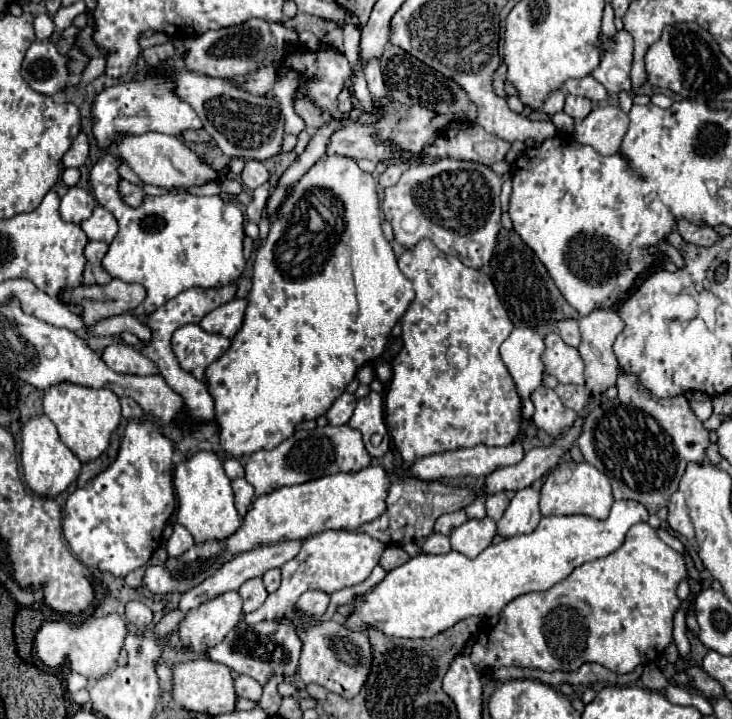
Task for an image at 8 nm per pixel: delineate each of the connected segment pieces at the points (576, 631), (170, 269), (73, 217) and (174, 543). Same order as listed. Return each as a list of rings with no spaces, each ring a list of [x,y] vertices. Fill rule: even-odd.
[[[641,522],[631,526],[627,538],[619,550],[611,552],[609,556],[597,558],[593,562],[585,562],[577,566],[565,580],[555,584],[545,592],[529,592],[515,600],[511,600],[499,614],[497,624],[491,620],[481,630],[477,642],[471,650],[471,662],[479,672],[497,670],[501,666],[521,666],[531,670],[545,670],[545,672],[575,672],[585,662],[597,662],[611,672],[627,674],[635,666],[645,666],[657,660],[665,648],[673,642],[673,616],[677,610],[685,614],[691,612],[691,600],[701,592],[701,584],[687,574],[685,560],[679,552],[669,548],[661,542],[655,530]],[[681,580],[689,582],[691,594],[685,602],[681,602],[675,594]]]
[[[105,152],[91,170],[91,186],[99,206],[111,210],[119,222],[119,232],[103,256],[103,270],[111,278],[137,282],[147,290],[147,298],[135,314],[151,314],[183,290],[221,288],[243,274],[243,212],[233,202],[225,202],[221,196],[147,194],[141,206],[133,208],[119,194],[119,164],[117,154]]]
[[[69,188],[69,192],[61,198],[61,206],[59,206],[59,214],[65,222],[73,222],[73,224],[81,224],[83,220],[87,220],[93,214],[95,208],[95,198],[93,194],[89,194],[83,188]]]
[[[175,524],[173,526],[173,534],[167,540],[167,552],[169,552],[171,558],[175,558],[179,554],[185,554],[193,544],[195,544],[193,536],[181,524]]]

